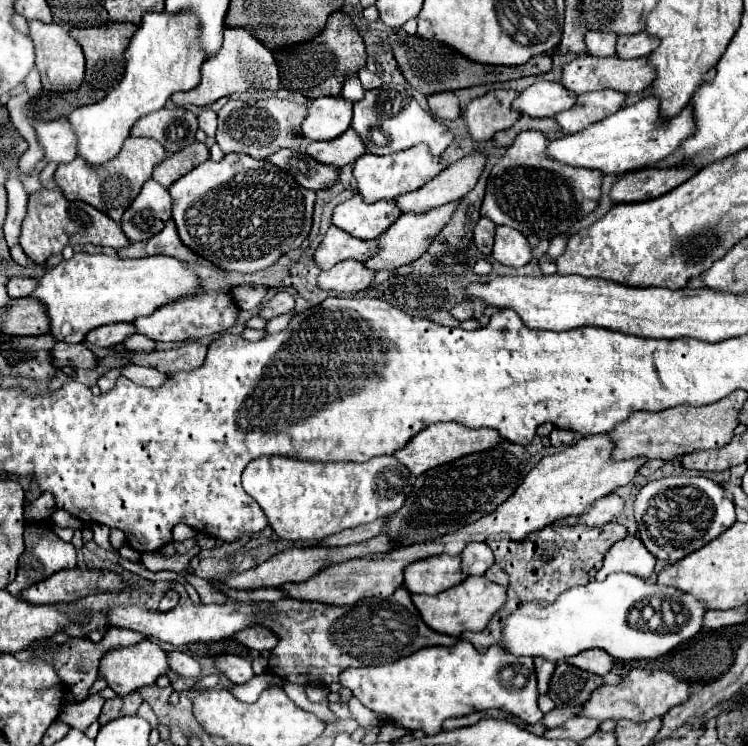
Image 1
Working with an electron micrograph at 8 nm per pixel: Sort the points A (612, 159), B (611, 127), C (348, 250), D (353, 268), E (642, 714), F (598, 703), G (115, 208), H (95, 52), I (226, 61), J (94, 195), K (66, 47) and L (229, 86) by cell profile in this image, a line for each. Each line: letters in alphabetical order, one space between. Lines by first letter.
A B
C
D
E F
G J
H
I L
K

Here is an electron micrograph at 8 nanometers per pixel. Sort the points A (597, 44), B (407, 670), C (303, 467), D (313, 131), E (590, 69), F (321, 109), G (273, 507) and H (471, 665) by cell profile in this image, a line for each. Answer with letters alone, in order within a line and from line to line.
A
B H
C G
D F
E

